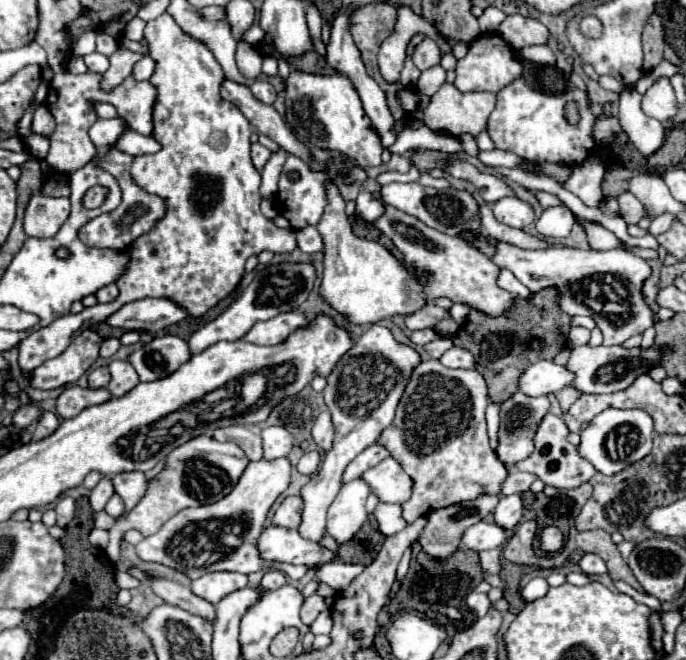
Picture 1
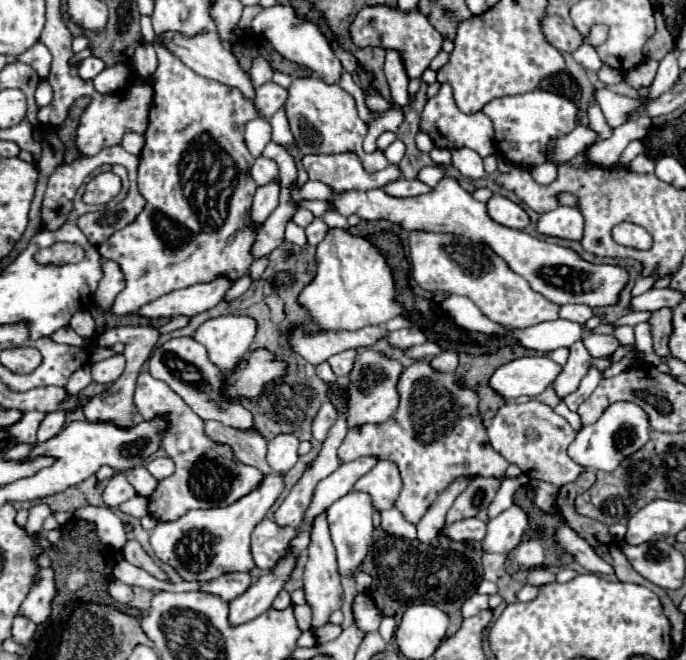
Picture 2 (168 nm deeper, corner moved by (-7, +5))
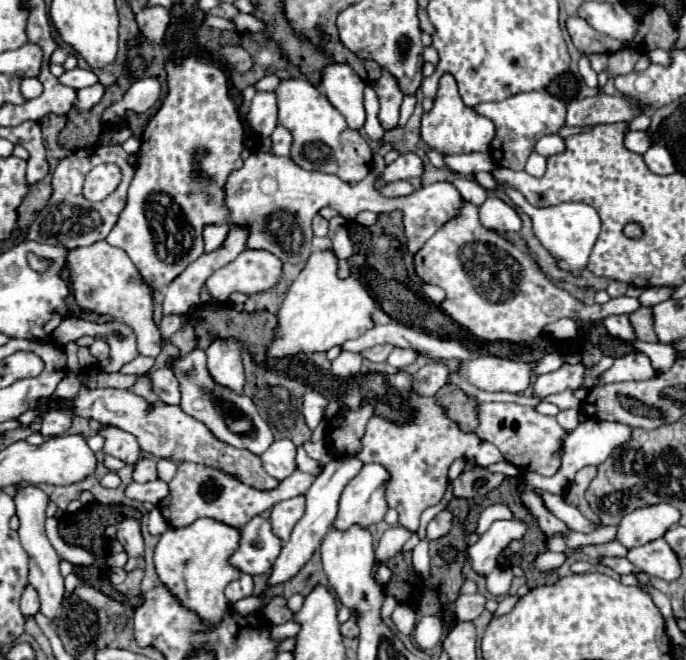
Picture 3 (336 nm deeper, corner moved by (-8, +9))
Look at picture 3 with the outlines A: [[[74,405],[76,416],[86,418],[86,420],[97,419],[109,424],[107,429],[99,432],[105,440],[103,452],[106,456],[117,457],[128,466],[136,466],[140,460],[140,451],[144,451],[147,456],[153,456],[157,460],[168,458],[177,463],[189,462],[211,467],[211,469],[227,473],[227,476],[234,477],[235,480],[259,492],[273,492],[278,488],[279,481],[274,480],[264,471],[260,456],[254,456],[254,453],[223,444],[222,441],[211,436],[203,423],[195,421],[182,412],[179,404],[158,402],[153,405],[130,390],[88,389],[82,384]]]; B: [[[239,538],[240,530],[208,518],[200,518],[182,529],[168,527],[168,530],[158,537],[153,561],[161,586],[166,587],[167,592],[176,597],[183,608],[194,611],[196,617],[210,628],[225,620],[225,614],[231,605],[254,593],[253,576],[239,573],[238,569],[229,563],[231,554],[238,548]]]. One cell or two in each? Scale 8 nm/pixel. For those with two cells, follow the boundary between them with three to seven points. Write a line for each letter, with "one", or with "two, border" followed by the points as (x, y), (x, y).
A: two, border (109, 426), (115, 425), (129, 432), (135, 438), (141, 450)
B: two, border (241, 576), (234, 579), (224, 590), (224, 596), (231, 604)

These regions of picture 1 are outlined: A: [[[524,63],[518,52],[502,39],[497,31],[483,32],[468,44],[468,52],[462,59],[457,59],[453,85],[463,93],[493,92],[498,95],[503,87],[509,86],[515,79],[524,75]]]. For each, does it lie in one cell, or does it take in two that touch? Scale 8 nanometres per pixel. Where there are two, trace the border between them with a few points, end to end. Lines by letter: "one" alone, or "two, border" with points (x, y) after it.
A: one

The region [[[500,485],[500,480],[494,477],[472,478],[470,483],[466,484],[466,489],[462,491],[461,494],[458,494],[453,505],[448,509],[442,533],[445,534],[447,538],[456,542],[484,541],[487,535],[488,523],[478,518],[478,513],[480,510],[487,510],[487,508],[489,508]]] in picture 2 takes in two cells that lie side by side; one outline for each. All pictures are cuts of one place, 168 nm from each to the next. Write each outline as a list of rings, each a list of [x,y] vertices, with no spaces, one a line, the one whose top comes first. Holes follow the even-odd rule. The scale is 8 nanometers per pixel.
[[[494,477],[472,478],[448,509],[444,526],[452,525],[460,519],[478,516],[480,510],[487,510],[500,485],[500,480]]]
[[[473,516],[455,521],[452,525],[444,526],[442,533],[456,542],[482,542],[487,535],[487,525],[488,523],[478,516]]]

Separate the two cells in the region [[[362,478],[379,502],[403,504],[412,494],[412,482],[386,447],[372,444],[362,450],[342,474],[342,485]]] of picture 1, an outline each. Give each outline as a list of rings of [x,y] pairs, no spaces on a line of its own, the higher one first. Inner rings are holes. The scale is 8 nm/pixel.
[[[377,443],[368,446],[368,448],[362,450],[362,452],[346,466],[342,474],[342,485],[354,479],[361,478],[366,470],[377,466],[379,462],[382,462],[382,460],[387,457],[390,457],[390,453],[386,450],[386,447],[380,446],[380,444]]]
[[[391,457],[366,470],[361,478],[368,484],[372,494],[380,500],[379,502],[401,505],[412,494],[410,476]]]

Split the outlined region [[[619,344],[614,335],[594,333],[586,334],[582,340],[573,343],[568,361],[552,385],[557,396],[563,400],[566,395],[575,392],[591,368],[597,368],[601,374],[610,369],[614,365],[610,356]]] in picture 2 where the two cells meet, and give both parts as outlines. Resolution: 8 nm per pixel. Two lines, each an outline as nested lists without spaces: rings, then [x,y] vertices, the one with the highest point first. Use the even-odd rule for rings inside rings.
[[[586,334],[582,340],[585,348],[595,358],[611,356],[620,344],[618,339],[611,334]]]
[[[583,340],[576,341],[571,345],[568,361],[562,366],[563,369],[552,387],[557,396],[563,400],[566,395],[576,391],[591,368],[597,368],[599,373],[604,374],[612,365],[614,362],[611,361],[610,356],[595,358],[585,348]]]

